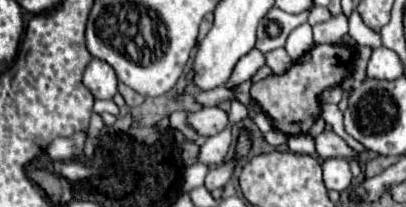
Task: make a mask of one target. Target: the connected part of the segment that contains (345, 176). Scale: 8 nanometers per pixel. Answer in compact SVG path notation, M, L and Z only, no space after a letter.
M327 159L323 163L323 181L327 189L345 191L351 185L351 169L347 159Z

